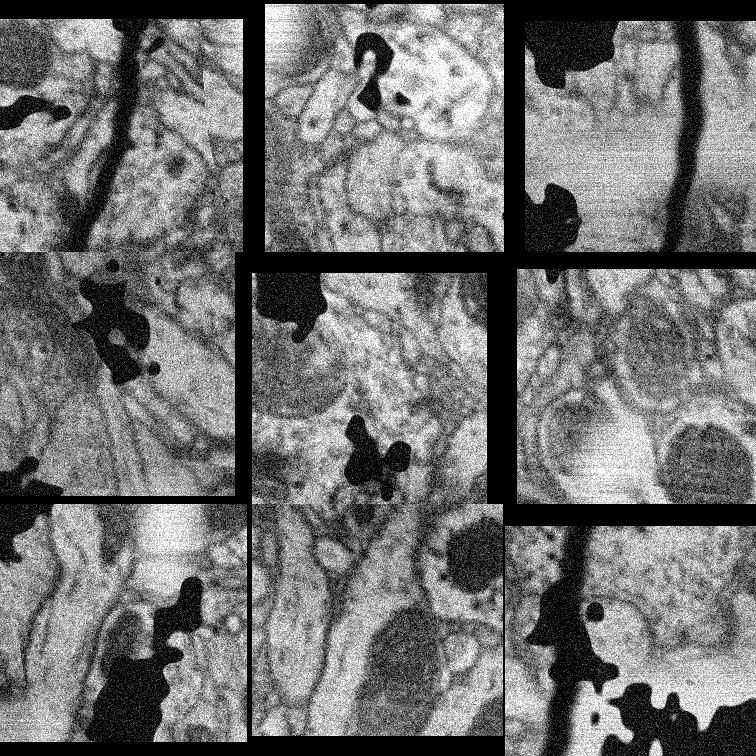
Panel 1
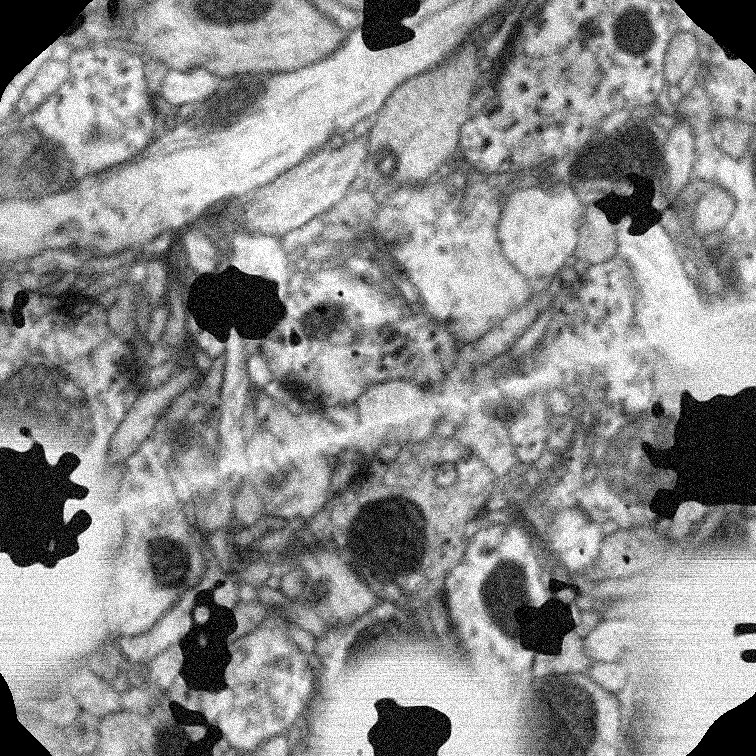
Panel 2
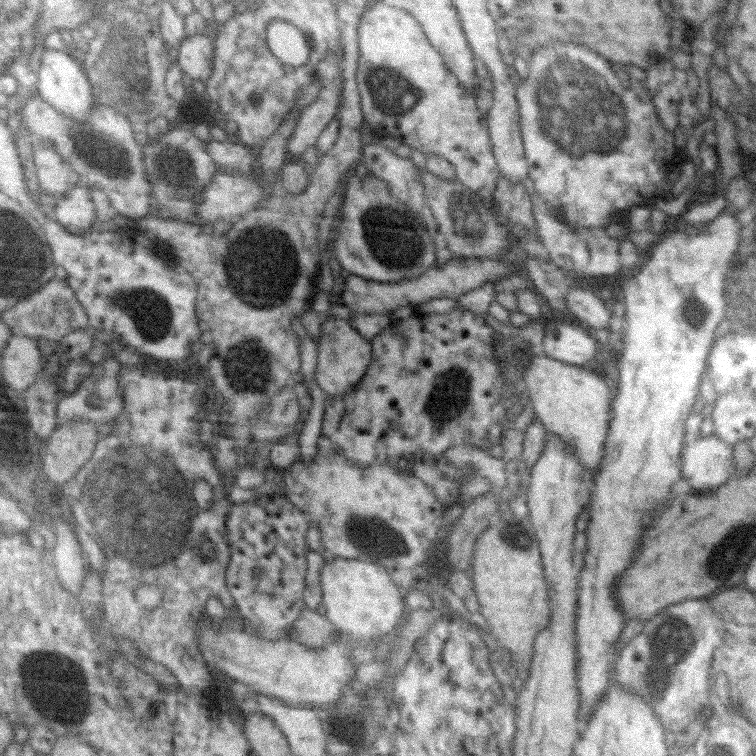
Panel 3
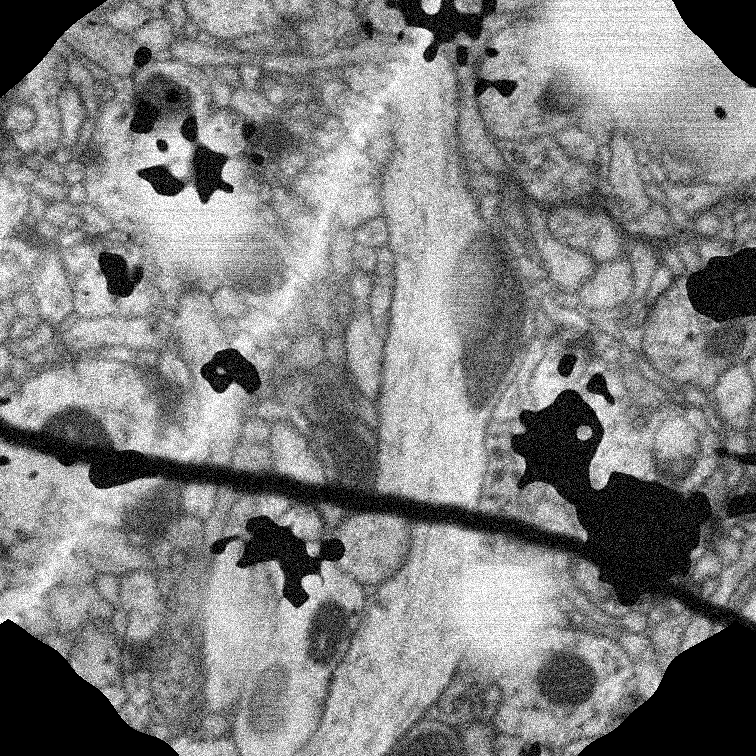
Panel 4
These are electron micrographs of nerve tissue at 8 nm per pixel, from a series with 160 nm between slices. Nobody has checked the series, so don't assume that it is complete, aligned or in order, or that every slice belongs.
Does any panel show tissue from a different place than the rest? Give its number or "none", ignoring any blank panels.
4

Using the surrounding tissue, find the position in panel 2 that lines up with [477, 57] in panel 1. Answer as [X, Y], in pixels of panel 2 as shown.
[444, 572]

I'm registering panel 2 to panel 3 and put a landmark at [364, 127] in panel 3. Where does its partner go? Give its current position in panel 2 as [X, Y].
[216, 560]

